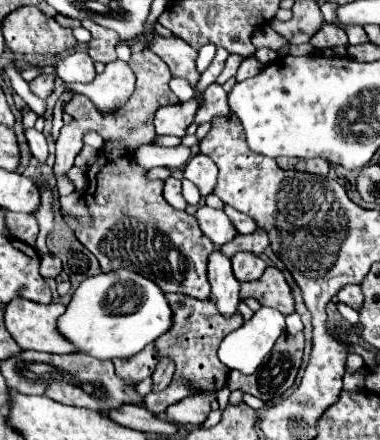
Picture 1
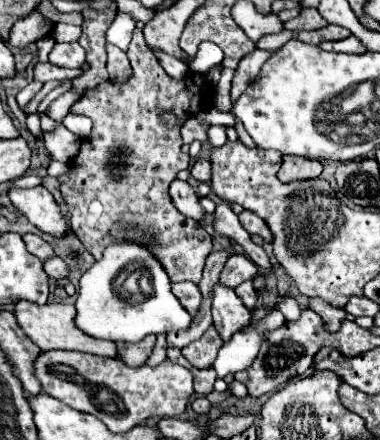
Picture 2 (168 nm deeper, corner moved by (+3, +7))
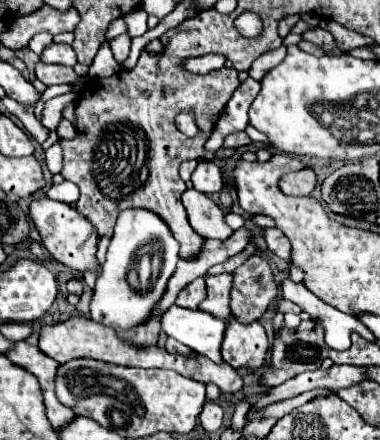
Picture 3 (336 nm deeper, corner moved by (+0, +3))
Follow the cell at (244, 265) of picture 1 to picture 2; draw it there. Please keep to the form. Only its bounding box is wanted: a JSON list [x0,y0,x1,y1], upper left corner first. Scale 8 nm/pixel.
[220,255,258,289]

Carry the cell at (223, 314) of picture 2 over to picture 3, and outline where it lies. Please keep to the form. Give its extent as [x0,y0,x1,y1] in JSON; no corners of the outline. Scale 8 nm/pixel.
[221,317,269,373]

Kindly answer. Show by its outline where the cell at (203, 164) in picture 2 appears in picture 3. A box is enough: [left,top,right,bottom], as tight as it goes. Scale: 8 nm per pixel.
[193,161,223,195]

